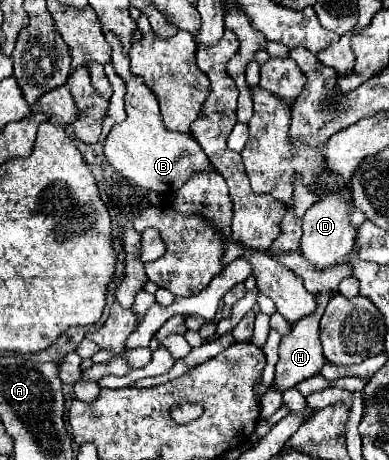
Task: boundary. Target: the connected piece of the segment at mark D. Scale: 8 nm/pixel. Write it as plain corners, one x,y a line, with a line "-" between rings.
332,194
310,206
310,210
304,214
304,236
300,244
300,256
312,262
316,268
334,268
346,262
346,258
352,254
356,230
352,228
348,220
348,196
346,194

